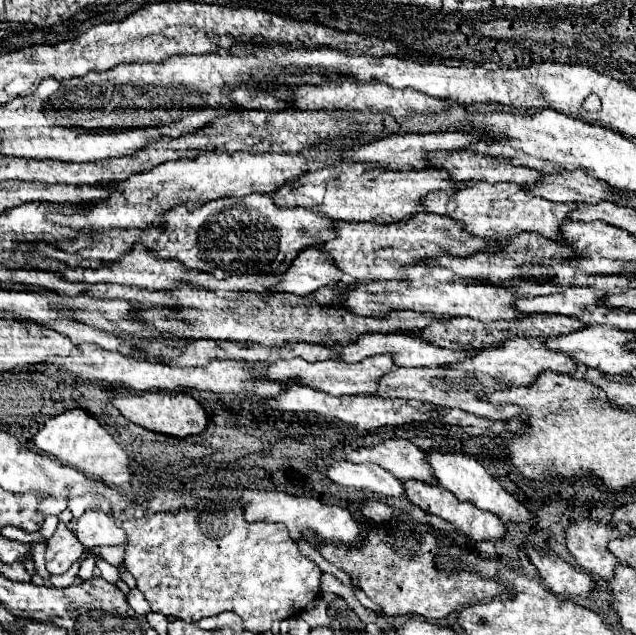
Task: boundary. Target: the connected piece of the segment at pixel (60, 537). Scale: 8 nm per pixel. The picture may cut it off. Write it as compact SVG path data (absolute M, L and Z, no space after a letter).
M59 523L53 537L47 539L47 549L45 549L45 567L47 567L47 571L51 575L53 573L65 573L79 559L83 549L85 547L65 527L65 523Z

